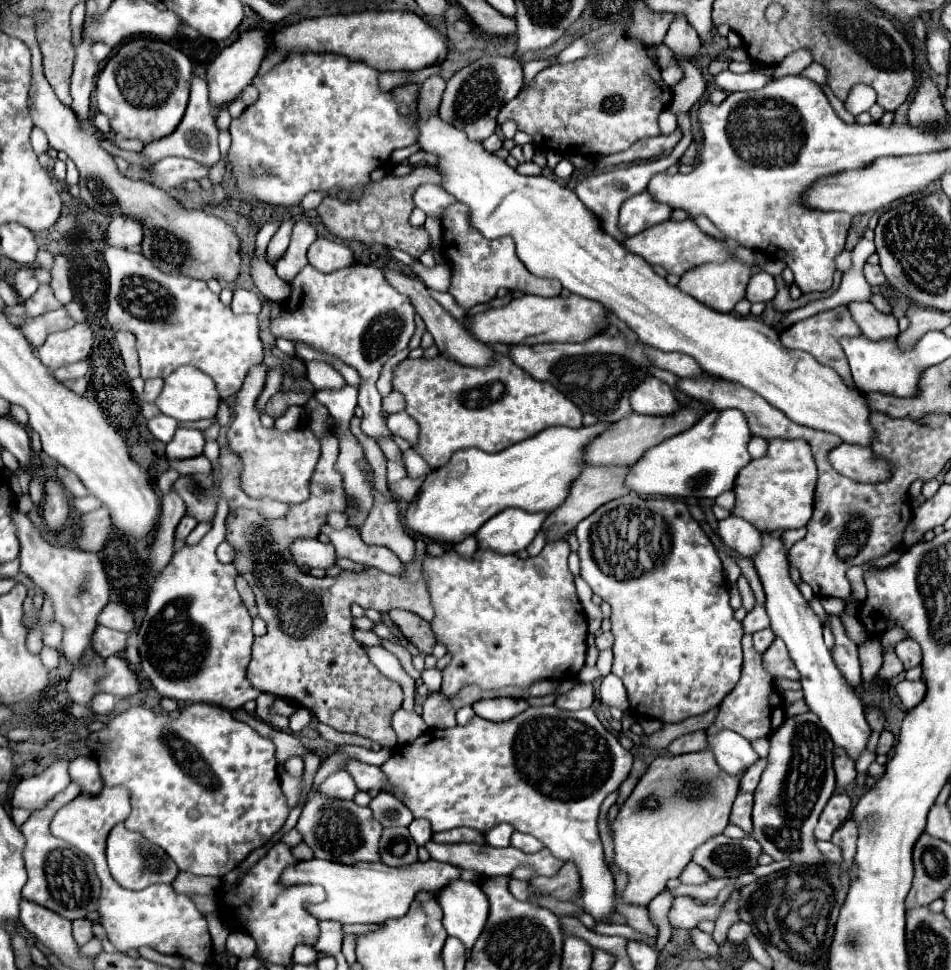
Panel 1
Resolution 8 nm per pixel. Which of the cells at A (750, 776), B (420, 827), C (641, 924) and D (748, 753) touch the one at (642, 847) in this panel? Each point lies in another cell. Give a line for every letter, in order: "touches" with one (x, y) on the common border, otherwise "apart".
A: touches (739, 783)
B: apart
C: touches (631, 903)
D: touches (720, 766)

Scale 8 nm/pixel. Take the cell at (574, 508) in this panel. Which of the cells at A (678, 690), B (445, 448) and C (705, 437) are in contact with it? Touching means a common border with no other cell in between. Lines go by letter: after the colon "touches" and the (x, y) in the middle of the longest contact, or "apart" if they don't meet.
A: touches (596, 509)
B: apart
C: touches (623, 481)

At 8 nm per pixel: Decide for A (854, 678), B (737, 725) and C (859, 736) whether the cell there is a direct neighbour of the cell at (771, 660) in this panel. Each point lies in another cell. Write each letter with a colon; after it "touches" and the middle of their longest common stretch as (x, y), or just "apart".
A: apart
B: touches (765, 667)
C: touches (790, 656)

